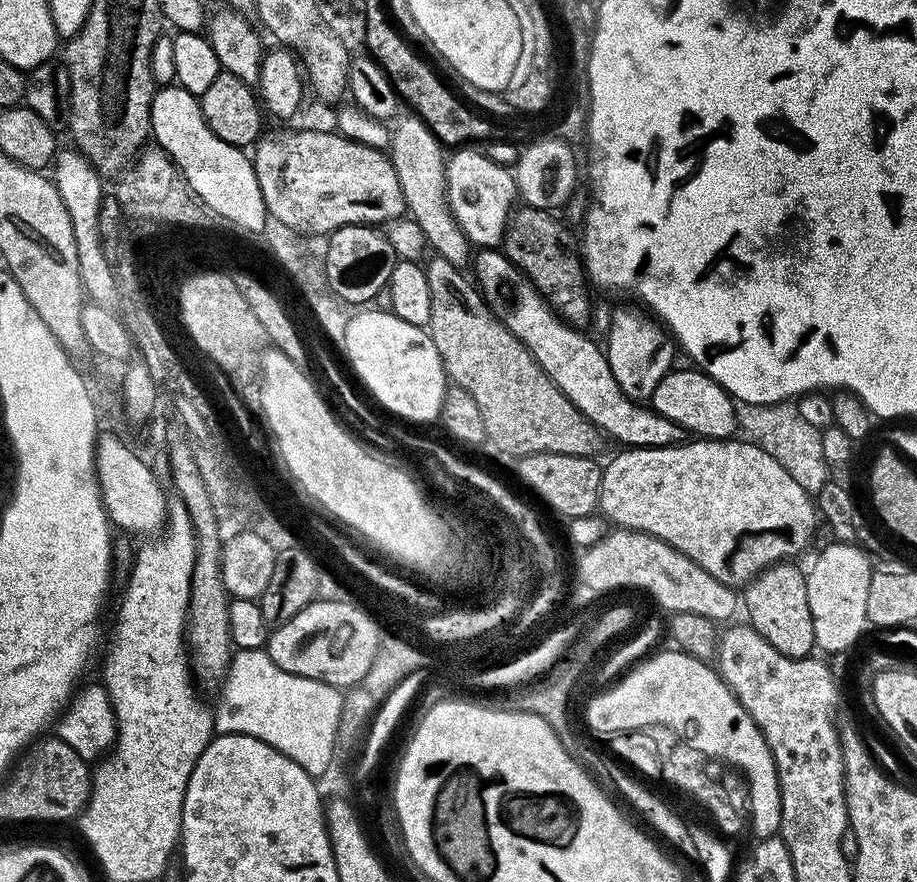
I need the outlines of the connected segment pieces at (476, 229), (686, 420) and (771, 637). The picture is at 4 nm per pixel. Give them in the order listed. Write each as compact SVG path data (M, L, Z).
M460 146L447 157L448 206L469 242L481 249L495 249L504 239L504 229L518 200L516 180L507 167L495 164L483 151L476 150Z
M688 368L682 369L681 372L668 372L662 378L662 382L658 382L658 390L654 390L650 401L652 411L662 414L662 418L670 418L670 422L674 422L693 437L709 440L729 439L737 431L737 401L705 372Z
M781 562L765 568L743 589L742 604L744 608L748 607L747 623L762 634L762 638L766 638L774 650L802 660L813 655L816 644L809 599L806 598L805 573L799 572L794 565L792 562Z

